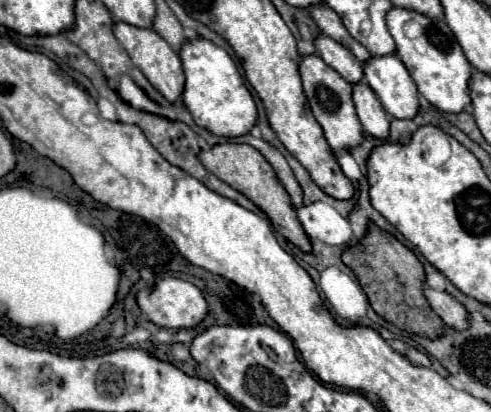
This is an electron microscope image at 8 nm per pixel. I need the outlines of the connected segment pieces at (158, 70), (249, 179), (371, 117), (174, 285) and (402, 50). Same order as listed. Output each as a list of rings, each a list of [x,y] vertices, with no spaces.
[[[115,22],[115,38],[119,40],[119,44],[127,50],[129,58],[133,60],[133,64],[145,74],[145,78],[153,84],[153,88],[157,88],[165,100],[169,100],[171,104],[181,100],[183,88],[185,88],[185,74],[183,74],[183,64],[181,58],[171,50],[171,46],[153,30],[143,30],[125,22]]]
[[[227,142],[227,144],[219,144],[213,146],[211,150],[203,150],[199,154],[199,160],[205,164],[205,168],[215,174],[219,180],[227,182],[231,188],[235,188],[237,192],[245,194],[255,206],[259,206],[271,220],[273,228],[285,236],[291,244],[295,244],[297,248],[301,248],[303,252],[311,252],[311,242],[309,236],[305,234],[305,230],[301,228],[301,222],[297,218],[295,206],[291,204],[291,198],[287,194],[287,190],[283,188],[283,184],[279,182],[275,170],[271,168],[271,164],[261,156],[261,152],[257,152],[253,146],[249,144],[235,144],[235,142]]]
[[[359,82],[353,86],[353,102],[357,108],[357,116],[363,124],[363,130],[373,138],[387,140],[391,120],[383,110],[381,102],[377,100],[375,92],[365,82]]]
[[[161,278],[153,286],[137,292],[137,304],[141,312],[161,328],[193,328],[207,316],[207,302],[201,290],[181,278]]]
[[[391,8],[387,14],[387,26],[397,44],[397,56],[409,70],[421,96],[425,96],[441,112],[463,112],[471,104],[469,80],[473,76],[473,68],[467,62],[449,26],[443,20],[431,20],[419,12],[405,8]]]

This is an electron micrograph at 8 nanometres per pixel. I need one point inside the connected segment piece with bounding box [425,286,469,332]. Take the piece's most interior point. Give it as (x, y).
(453, 312)

